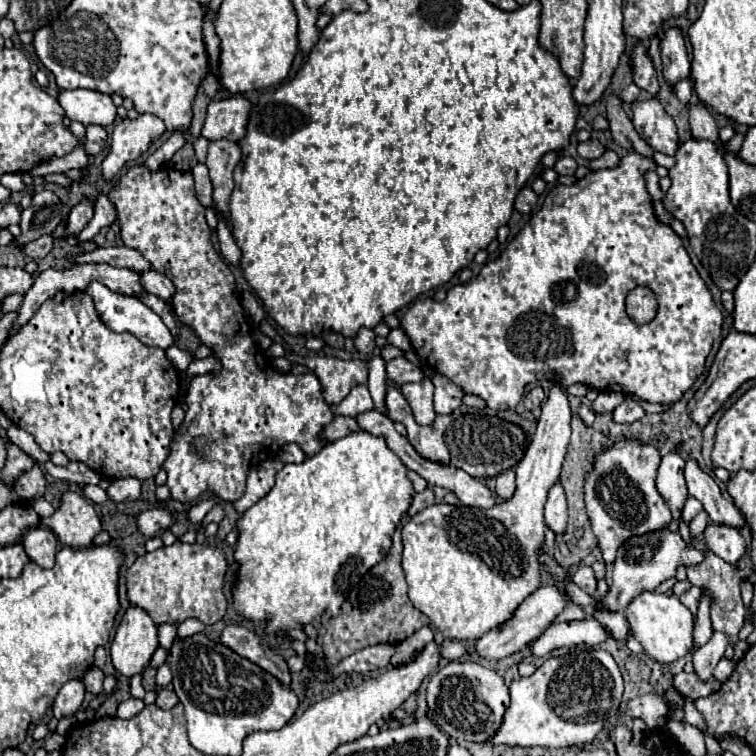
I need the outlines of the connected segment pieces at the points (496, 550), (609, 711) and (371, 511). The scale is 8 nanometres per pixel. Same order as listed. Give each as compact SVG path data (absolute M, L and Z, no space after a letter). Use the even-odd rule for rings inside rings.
M554 376L550 384L550 392L542 402L542 416L538 420L538 430L532 438L532 444L524 460L516 466L516 492L510 500L498 502L488 510L434 504L404 524L402 566L410 588L408 596L412 604L430 618L436 630L444 634L444 638L478 640L488 630L502 628L502 624L506 624L506 620L514 616L522 600L540 588L542 562L538 560L538 552L544 550L544 530L546 530L544 502L548 490L558 482L560 476L560 468L570 442L570 420L572 420L572 410L570 410L566 388L562 386L560 378Z
M586 648L546 660L532 676L518 678L510 686L510 706L502 728L490 740L510 746L568 748L590 744L604 724L616 718L622 702L622 676L618 664L606 650ZM552 682L552 688L550 688Z
M354 432L354 434L348 434L346 438L342 440L336 440L336 442L330 442L326 444L320 454L312 456L312 458L306 458L302 464L286 464L278 474L276 474L276 484L274 488L264 496L260 498L254 506L250 506L240 518L238 518L238 542L236 542L236 550L234 550L234 560L236 560L236 580L232 584L232 598L234 598L234 610L236 614L248 618L254 626L258 626L264 634L270 634L270 636L278 636L278 638L288 638L282 630L288 630L288 628L302 628L306 624L312 624L312 626L322 626L326 624L326 620L338 616L340 612L340 606L344 604L350 588L360 582L360 578L374 566L378 564L386 552L390 550L392 546L392 534L394 534L394 528L398 526L400 518L406 514L406 510L410 508L410 500L412 500L412 482L408 480L406 476L406 466L402 464L402 460L386 446L384 438L378 438L378 436L372 436L368 432Z

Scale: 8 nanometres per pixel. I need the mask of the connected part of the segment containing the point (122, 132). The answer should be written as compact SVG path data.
M140 114L136 120L120 120L112 132L110 152L102 160L104 178L112 180L124 164L134 162L148 150L150 142L160 140L164 132L164 122L154 114Z

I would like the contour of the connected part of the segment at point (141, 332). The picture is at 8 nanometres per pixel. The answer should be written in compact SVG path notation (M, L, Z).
M96 280L88 284L86 294L94 300L94 306L96 306L98 316L102 318L102 322L104 322L112 332L130 332L130 334L134 334L140 342L144 342L144 344L148 344L148 346L156 346L156 348L168 348L168 346L174 344L174 340L172 340L172 336L170 336L170 330L166 328L166 324L162 322L162 318L160 318L154 310L150 310L144 302L140 302L138 298L112 292L112 290L106 288L102 282L96 282Z

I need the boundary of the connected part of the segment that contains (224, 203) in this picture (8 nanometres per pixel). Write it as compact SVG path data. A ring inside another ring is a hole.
M232 140L210 142L206 166L210 170L210 180L214 186L212 198L214 198L214 206L226 216L226 222L228 222L228 200L234 188L232 172L240 160L242 160L242 152L236 142Z

